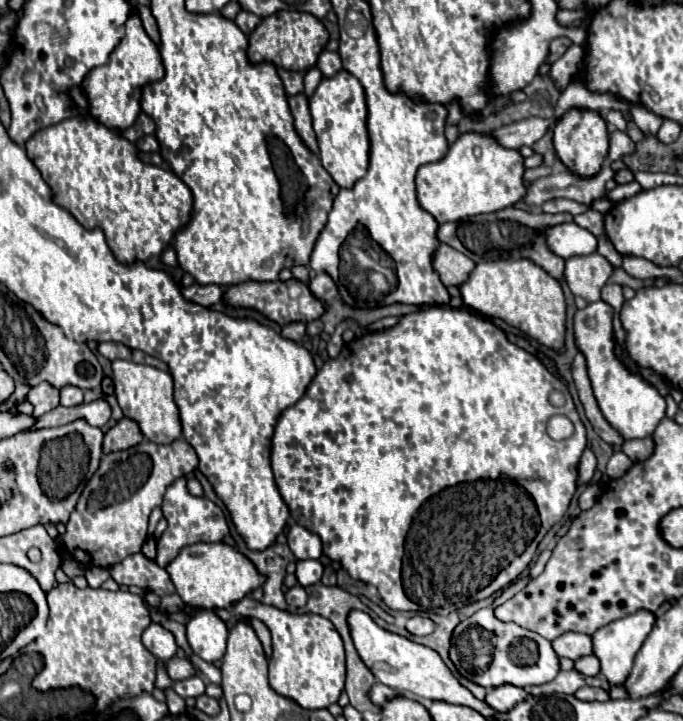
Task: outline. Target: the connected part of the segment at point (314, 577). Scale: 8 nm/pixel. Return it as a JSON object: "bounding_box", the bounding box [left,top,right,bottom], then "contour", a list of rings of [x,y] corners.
{"bounding_box":[296,560,322,586],"contour":[[[298,560],[296,562],[296,578],[302,586],[310,586],[310,584],[320,582],[320,578],[322,578],[320,560]]]}

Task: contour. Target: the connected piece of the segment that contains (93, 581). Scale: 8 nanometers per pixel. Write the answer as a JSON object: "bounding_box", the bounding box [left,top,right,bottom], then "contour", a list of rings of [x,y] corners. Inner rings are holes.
{"bounding_box":[85,568,110,588],"contour":[[[87,568],[85,577],[88,586],[91,588],[99,588],[110,577],[108,569],[106,568]]]}

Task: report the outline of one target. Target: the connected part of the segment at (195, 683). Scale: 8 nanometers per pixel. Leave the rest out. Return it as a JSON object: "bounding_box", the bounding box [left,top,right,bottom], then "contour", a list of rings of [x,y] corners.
{"bounding_box":[174,676,204,698],"contour":[[[192,676],[192,678],[186,678],[186,680],[174,682],[174,686],[176,686],[176,694],[180,694],[182,698],[204,694],[204,682],[198,676]]]}

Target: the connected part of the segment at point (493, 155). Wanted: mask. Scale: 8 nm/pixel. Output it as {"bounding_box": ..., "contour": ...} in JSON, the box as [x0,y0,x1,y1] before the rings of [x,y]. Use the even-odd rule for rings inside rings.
{"bounding_box":[416,134,526,224],"contour":[[[464,134],[450,146],[448,154],[440,162],[426,164],[418,170],[416,194],[418,194],[420,206],[426,212],[430,212],[438,220],[438,224],[444,224],[444,222],[454,222],[454,220],[478,216],[478,214],[498,212],[502,208],[510,208],[510,206],[522,202],[522,198],[526,196],[522,174],[524,174],[524,164],[522,164],[522,156],[518,154],[518,150],[502,148],[488,134]]]}

